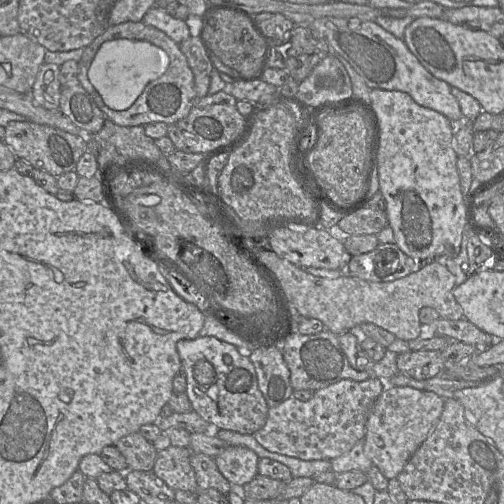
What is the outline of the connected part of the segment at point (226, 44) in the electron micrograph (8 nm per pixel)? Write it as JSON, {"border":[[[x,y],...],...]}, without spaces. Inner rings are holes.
{"border":[[[226,9],[213,10],[204,18],[203,39],[208,50],[244,78],[254,77],[261,73],[266,47],[245,16]]]}

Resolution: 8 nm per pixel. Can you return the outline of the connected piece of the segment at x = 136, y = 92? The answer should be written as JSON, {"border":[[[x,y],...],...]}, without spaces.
{"border":[[[116,39],[104,42],[88,70],[88,79],[112,110],[132,106],[148,83],[161,77],[169,67],[169,57],[161,48],[145,41]]]}

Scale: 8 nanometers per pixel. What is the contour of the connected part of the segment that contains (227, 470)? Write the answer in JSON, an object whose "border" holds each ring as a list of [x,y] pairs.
{"border":[[[228,446],[214,458],[220,473],[230,482],[243,486],[257,474],[259,457],[252,450],[240,446]]]}

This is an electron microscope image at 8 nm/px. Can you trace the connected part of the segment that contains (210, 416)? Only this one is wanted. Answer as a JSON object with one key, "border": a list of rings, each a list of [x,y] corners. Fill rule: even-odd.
{"border":[[[212,336],[182,339],[176,348],[186,374],[187,397],[193,410],[205,421],[219,429],[250,435],[265,425],[269,407],[258,388],[255,368],[249,357],[241,354],[236,346]],[[199,360],[207,360],[213,365],[215,382],[208,387],[200,384],[194,376],[194,366]]]}

